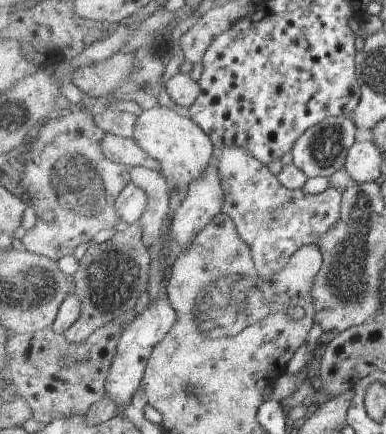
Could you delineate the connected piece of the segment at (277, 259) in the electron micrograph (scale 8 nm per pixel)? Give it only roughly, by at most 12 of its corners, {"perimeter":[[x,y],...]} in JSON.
{"perimeter":[[226,146],[235,221],[266,280],[340,221],[344,190],[286,188]]}

